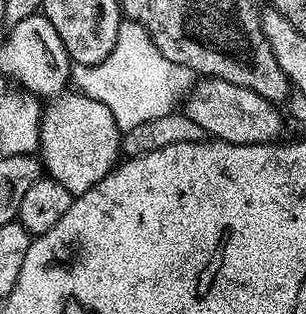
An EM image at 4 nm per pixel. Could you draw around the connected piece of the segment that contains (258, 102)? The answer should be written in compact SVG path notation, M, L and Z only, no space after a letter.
M201 77L195 83L184 102L184 112L204 129L205 135L236 146L259 146L262 142L278 142L285 137L284 118L277 103L250 92L250 88L238 88L221 78Z

